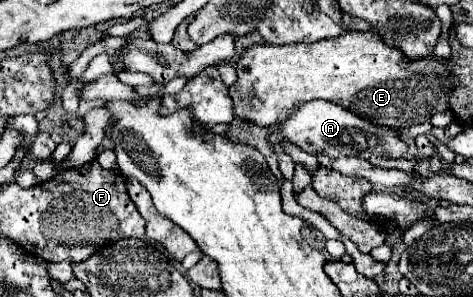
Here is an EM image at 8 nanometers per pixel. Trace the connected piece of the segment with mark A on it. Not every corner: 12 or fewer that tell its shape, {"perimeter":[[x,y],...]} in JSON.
{"perimeter":[[327,100],[301,104],[269,128],[329,158],[401,158],[399,130],[373,126]]}

